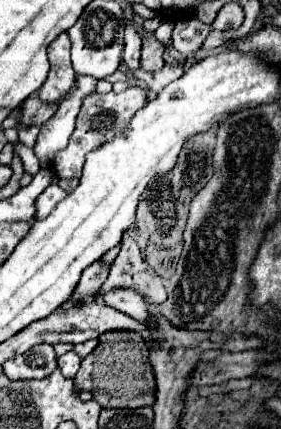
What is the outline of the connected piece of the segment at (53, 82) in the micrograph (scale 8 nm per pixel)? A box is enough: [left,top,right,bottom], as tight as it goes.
[38,33,76,101]

